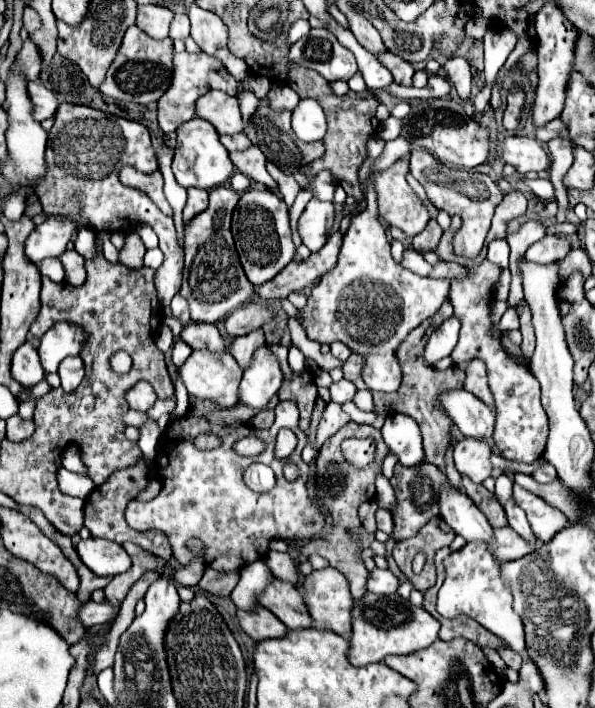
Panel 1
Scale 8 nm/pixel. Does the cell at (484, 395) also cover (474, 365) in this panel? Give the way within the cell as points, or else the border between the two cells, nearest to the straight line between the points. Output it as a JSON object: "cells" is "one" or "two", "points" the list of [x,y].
{"cells":"one","points":[[477,381]]}

